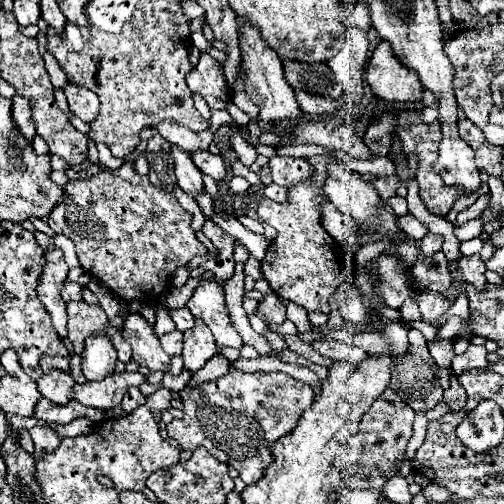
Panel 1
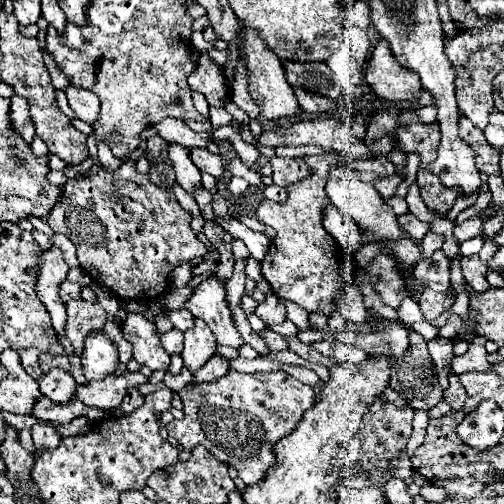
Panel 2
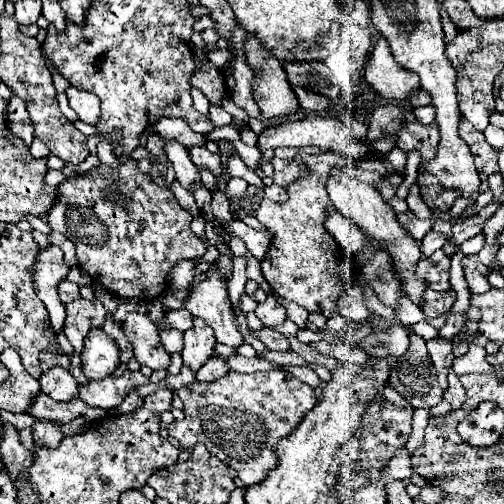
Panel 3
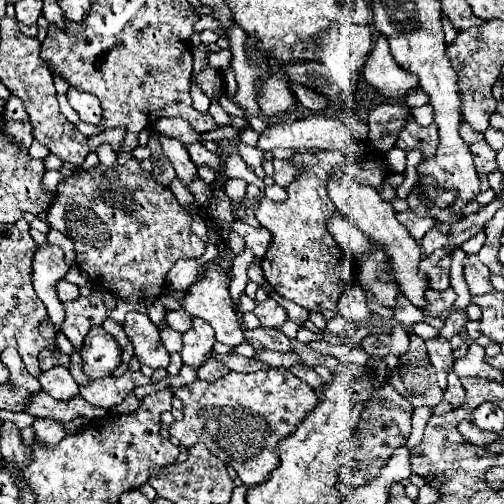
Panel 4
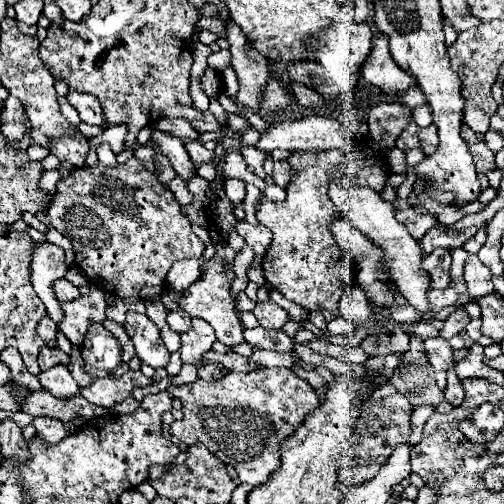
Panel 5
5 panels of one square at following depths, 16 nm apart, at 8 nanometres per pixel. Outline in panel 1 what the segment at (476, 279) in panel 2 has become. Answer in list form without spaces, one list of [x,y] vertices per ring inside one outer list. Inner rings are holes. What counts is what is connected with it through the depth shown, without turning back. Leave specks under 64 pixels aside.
[[[474,254],[474,256],[462,256],[458,260],[458,266],[460,266],[460,274],[466,282],[474,284],[476,288],[484,288],[486,286],[486,278],[484,278],[484,272],[486,272],[486,266],[480,258],[480,254]]]

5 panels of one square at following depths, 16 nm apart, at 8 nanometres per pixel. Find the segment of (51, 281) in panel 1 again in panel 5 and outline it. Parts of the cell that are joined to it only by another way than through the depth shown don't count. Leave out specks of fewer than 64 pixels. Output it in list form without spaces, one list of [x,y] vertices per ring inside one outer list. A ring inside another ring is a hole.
[[[50,242],[36,244],[32,254],[32,286],[38,298],[44,302],[48,316],[58,326],[62,320],[62,304],[56,300],[52,284],[68,272],[68,264],[64,262],[64,250]]]

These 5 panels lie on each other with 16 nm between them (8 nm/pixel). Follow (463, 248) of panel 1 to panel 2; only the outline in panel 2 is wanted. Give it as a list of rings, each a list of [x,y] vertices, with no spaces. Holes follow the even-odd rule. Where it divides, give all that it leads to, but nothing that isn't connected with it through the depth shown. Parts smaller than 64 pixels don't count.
[[[476,236],[476,238],[472,238],[472,240],[462,242],[462,244],[460,244],[460,252],[462,252],[464,256],[468,256],[468,254],[478,254],[482,246],[484,246],[482,236]]]

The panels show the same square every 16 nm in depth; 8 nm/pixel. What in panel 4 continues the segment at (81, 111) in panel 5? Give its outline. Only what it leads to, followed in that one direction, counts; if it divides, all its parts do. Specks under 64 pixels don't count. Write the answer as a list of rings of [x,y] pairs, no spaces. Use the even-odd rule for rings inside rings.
[[[70,88],[66,92],[70,106],[78,112],[80,120],[86,124],[100,124],[100,100],[90,92],[80,92]]]

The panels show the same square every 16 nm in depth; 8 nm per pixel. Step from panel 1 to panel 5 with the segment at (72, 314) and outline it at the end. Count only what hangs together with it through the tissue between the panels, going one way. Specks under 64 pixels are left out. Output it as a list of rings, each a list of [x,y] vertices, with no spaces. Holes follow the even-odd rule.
[[[90,288],[88,296],[80,296],[74,302],[64,302],[64,320],[60,324],[60,332],[66,334],[66,338],[80,348],[82,340],[92,324],[106,320],[106,304],[104,304],[104,292],[98,288]]]

